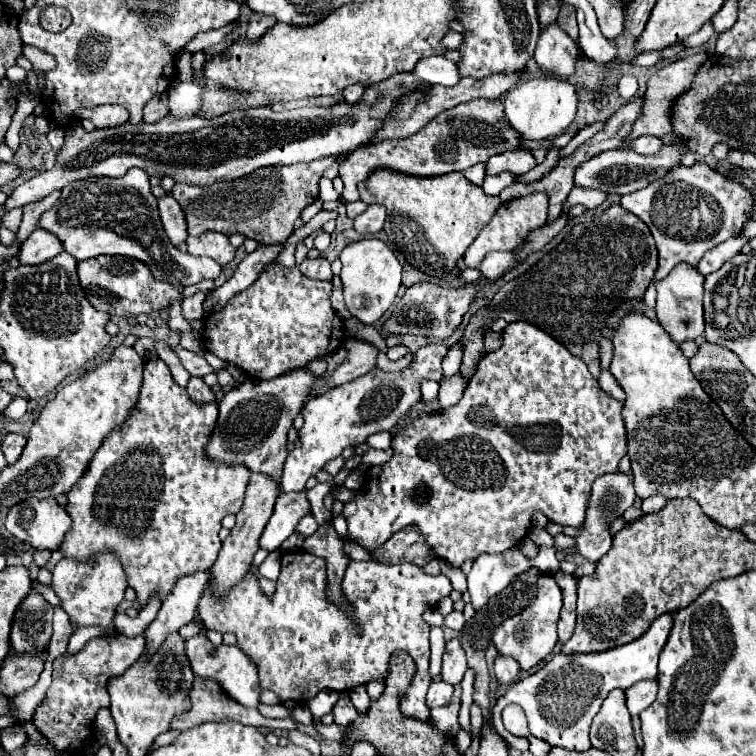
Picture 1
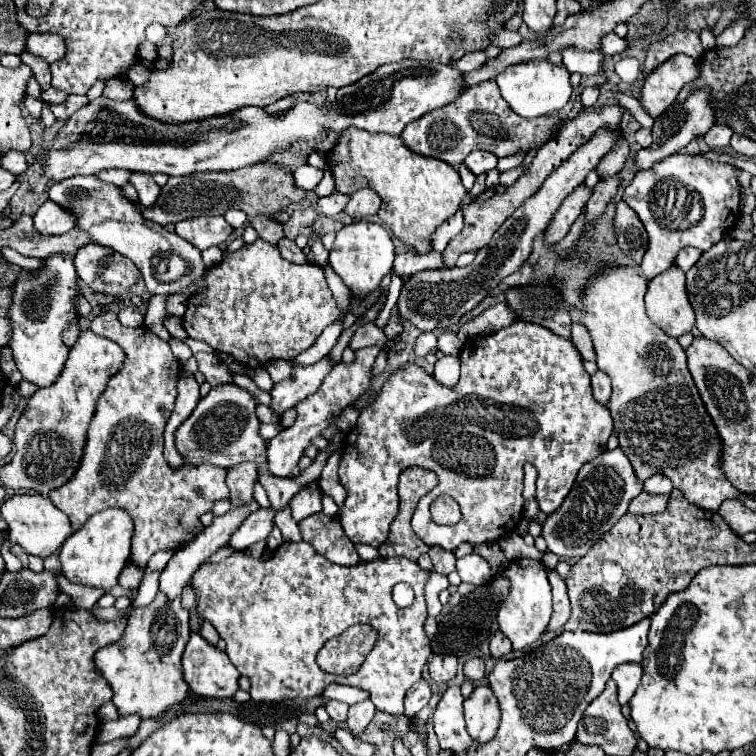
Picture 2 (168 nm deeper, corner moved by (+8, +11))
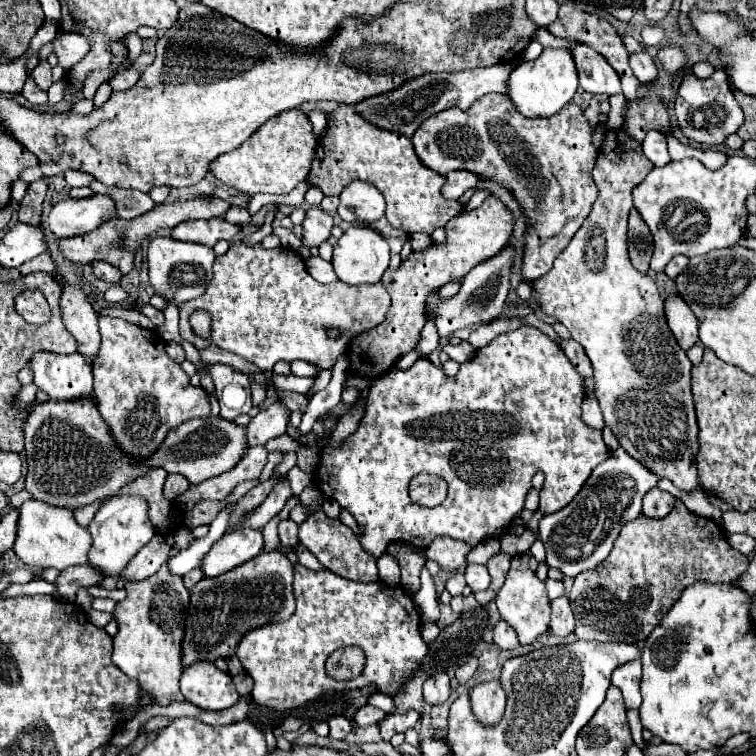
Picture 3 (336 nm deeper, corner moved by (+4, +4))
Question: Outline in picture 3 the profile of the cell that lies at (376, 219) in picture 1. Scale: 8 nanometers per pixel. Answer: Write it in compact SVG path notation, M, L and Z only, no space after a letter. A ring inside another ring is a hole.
M353 182L341 192L341 204L337 214L349 222L375 222L385 212L385 200L377 188L365 182Z

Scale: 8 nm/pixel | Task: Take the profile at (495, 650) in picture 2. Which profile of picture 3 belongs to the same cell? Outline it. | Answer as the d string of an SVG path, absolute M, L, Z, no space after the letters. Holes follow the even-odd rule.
M499 620L493 628L493 642L501 648L501 650L513 650L519 646L517 634L513 632L513 628L509 624L505 624L503 620Z

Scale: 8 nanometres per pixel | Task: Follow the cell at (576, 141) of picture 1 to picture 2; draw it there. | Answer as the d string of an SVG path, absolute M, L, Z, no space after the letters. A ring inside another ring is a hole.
M517 167L500 173L500 184L503 186L511 186L515 181L527 170L527 168Z

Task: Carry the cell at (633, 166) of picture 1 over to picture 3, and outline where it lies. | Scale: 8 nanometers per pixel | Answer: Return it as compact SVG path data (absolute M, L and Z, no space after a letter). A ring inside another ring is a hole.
M717 68L707 80L699 80L695 76L687 76L679 88L677 100L675 100L675 118L677 128L687 140L707 144L707 146L719 146L725 142L725 138L743 124L743 112L733 98L733 92L727 84L727 74L723 68Z

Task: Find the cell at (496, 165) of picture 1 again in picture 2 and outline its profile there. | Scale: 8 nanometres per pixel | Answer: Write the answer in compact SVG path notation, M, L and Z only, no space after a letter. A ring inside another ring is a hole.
M473 151L465 157L465 167L473 173L473 175L481 175L481 173L487 173L491 169L495 169L497 165L497 157L487 153L487 151Z

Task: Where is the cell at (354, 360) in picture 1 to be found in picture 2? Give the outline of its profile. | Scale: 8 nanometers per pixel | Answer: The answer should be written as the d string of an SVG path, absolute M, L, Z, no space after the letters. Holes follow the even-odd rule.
M323 357L319 363L309 367L293 367L293 373L289 379L279 381L271 389L271 409L277 417L281 417L287 409L295 407L299 401L315 393L325 379L325 375L331 371L329 357Z

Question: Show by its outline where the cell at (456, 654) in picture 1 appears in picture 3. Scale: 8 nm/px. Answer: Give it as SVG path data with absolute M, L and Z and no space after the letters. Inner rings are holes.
M447 672L433 674L425 684L423 684L423 696L429 704L441 704L449 698L451 686L449 686L449 676Z

